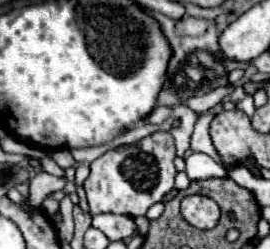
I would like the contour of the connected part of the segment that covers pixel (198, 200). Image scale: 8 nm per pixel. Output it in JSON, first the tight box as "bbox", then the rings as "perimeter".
{"bbox":[182,196,220,230],"perimeter":[[[188,196],[182,200],[182,216],[186,218],[188,224],[208,230],[214,228],[218,218],[220,218],[220,208],[214,200],[204,198],[204,196]]]}

